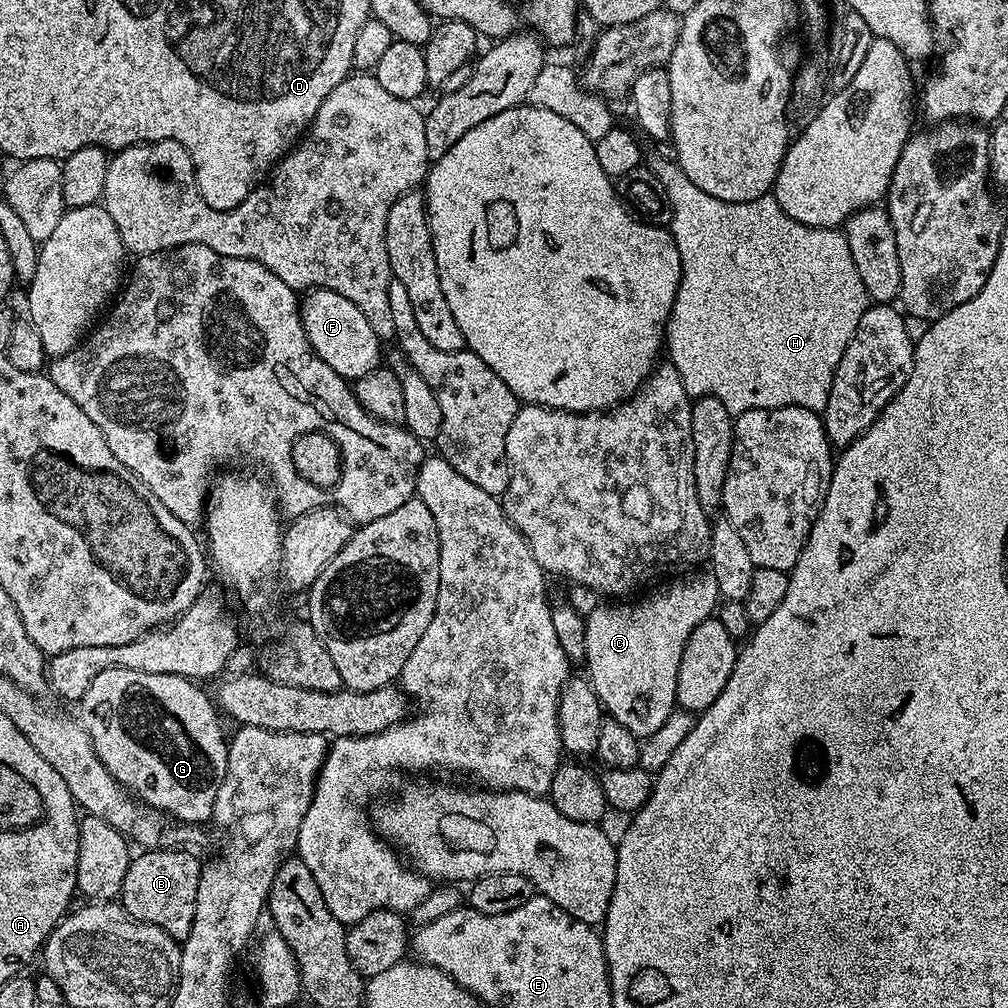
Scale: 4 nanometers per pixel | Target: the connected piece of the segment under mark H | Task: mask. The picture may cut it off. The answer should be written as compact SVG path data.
M664 156L647 157L646 166L666 186L666 198L670 198L672 222L670 231L678 246L678 258L682 262L682 274L678 294L674 298L672 313L666 329L666 356L680 371L682 386L686 386L689 396L713 396L726 406L731 414L739 414L755 408L781 408L782 406L798 406L817 414L823 413L826 402L830 398L830 386L834 382L834 374L838 370L838 362L842 362L842 354L854 338L854 330L858 330L858 321L870 307L868 291L862 286L862 278L858 278L858 266L854 266L854 258L850 258L850 246L846 242L843 231L835 228L815 228L798 222L793 216L782 210L775 195L759 196L750 202L722 202L722 198L714 198L714 194L706 194L706 190L698 190L680 165Z

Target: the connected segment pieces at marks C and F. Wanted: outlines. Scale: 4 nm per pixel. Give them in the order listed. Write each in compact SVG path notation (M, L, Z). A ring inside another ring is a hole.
M696 574L673 579L673 584L661 592L649 591L645 600L632 598L627 602L600 602L597 608L586 616L587 679L596 691L596 697L600 699L605 713L622 726L626 726L626 730L630 730L630 734L637 738L646 738L654 734L654 730L662 730L662 722L666 722L666 718L670 718L670 714L677 707L676 687L680 677L678 666L682 662L682 650L686 650L686 642L692 631L701 622L709 619L721 603L718 582L714 582L711 574L692 575Z
M325 288L313 289L305 296L307 297L303 297L301 301L300 317L306 330L306 338L318 358L322 358L326 366L330 366L330 370L334 370L349 382L355 382L381 367L382 342L354 302Z

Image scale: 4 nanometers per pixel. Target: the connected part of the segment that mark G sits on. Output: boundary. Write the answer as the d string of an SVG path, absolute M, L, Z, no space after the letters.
M115 668L98 674L98 678L94 678L94 682L90 682L90 690L86 690L86 694L78 701L78 708L80 708L78 719L84 725L86 734L90 734L90 742L94 746L98 758L102 758L108 773L118 783L124 785L141 804L149 808L156 808L157 811L171 816L173 820L181 824L193 826L204 826L204 823L207 825L211 821L214 798L218 798L218 786L222 786L222 778L226 778L226 762L228 761L228 740L226 739L226 732L224 736L223 730L220 729L221 717L218 715L218 709L213 697L209 693L207 696L200 688L203 687L199 683L187 680L184 676L142 674L138 670Z

